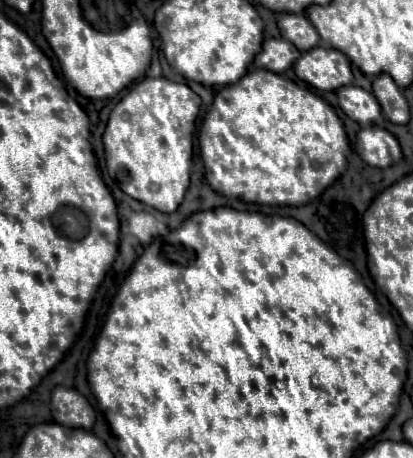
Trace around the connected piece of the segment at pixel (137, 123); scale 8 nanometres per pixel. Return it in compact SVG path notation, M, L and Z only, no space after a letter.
M165 77L139 81L115 105L103 133L105 161L113 179L117 179L121 171L127 171L127 179L119 181L119 187L127 195L163 213L177 211L189 187L193 129L199 105L201 99L197 93Z

